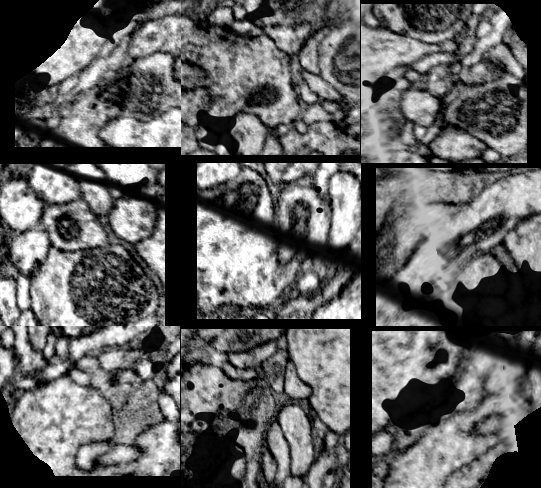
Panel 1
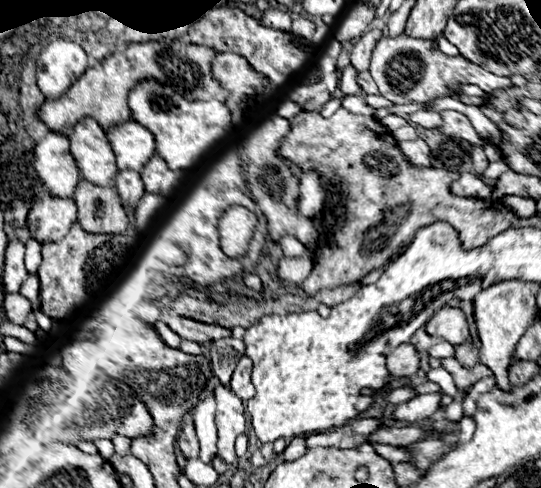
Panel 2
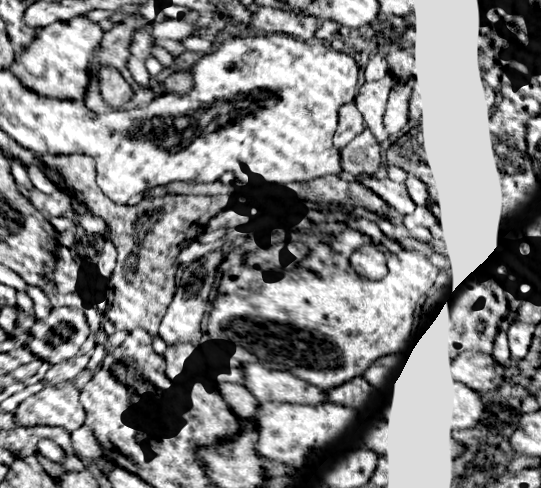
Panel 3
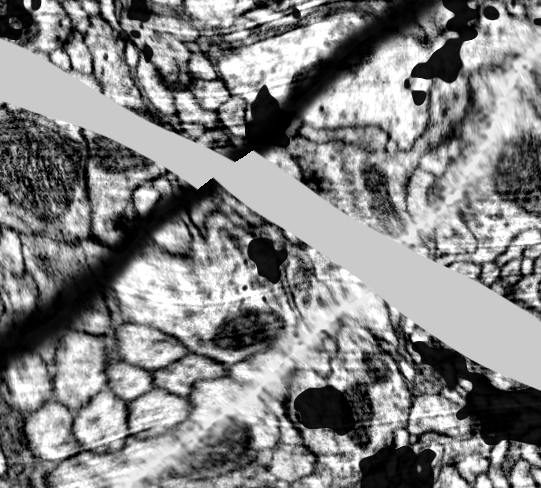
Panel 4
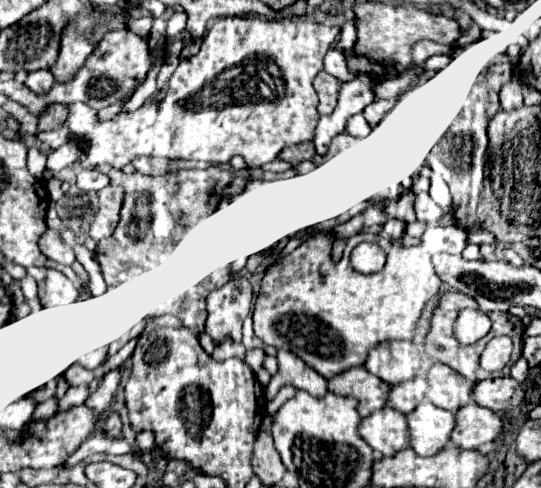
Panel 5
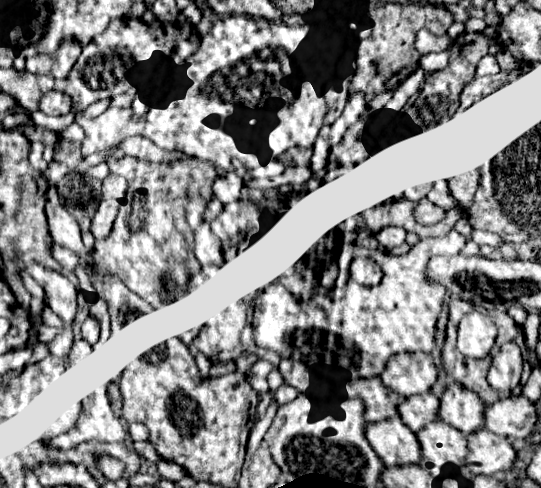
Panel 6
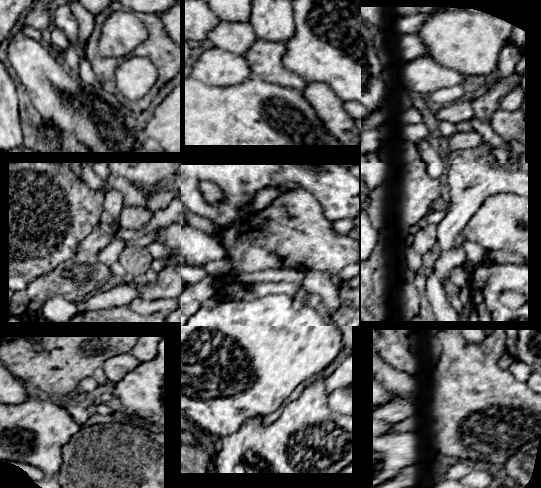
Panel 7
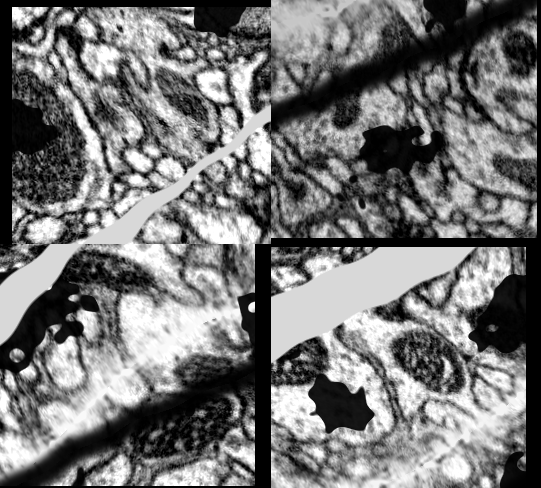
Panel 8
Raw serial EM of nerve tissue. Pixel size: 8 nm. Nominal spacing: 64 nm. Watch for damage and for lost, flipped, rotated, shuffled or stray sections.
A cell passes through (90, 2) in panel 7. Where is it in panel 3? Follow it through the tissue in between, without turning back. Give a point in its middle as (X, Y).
(502, 354)

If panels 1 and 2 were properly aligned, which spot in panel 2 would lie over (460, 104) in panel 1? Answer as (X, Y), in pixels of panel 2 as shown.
(538, 143)

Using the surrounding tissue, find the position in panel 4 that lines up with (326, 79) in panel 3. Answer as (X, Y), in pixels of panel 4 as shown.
(256, 75)

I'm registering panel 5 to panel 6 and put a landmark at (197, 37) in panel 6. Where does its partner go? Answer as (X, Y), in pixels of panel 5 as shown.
(199, 43)

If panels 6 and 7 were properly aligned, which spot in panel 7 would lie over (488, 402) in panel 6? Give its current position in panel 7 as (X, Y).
(161, 20)

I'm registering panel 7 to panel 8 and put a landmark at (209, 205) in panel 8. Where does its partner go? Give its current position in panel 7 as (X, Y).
(168, 251)

